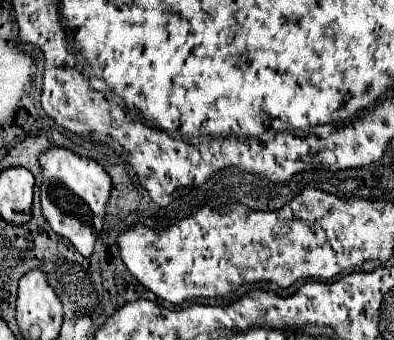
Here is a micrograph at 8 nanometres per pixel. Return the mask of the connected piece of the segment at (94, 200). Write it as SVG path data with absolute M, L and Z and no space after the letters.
M58 147L46 151L40 157L40 165L44 169L40 201L46 221L54 233L68 239L78 249L78 253L88 259L94 253L94 245L104 227L106 205L112 191L110 175L96 161Z

